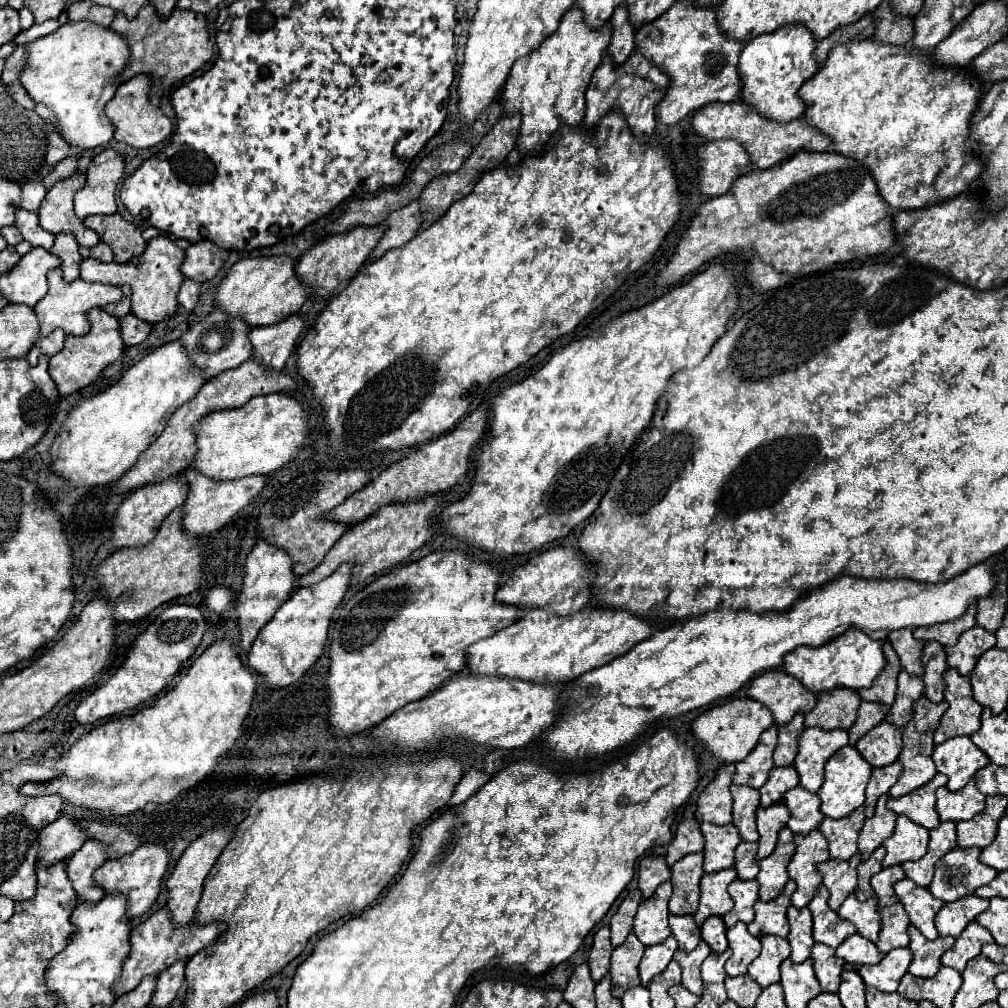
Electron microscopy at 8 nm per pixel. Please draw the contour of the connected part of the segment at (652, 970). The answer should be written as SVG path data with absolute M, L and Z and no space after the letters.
M673 937L665 939L663 945L651 945L645 949L645 955L639 963L639 975L641 975L641 985L647 987L649 981L663 973L665 967L669 965L669 961L673 959L673 953L677 949L677 941Z

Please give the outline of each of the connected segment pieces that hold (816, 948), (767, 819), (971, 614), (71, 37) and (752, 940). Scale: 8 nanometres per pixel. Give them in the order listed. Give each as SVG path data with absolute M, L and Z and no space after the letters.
M823 943L813 945L811 959L813 959L813 969L815 969L815 975L821 983L821 989L827 993L837 993L845 961L835 957L835 949L831 949Z
M775 803L767 809L757 809L757 829L759 829L759 849L757 849L757 859L769 857L775 849L777 843L777 833L781 827L785 827L789 819L789 809L783 803Z
M973 603L965 611L965 615L961 615L961 619L955 619L955 621L949 621L949 623L931 625L931 627L917 627L913 631L913 635L915 635L915 639L919 639L923 643L927 643L927 641L939 641L945 647L955 645L957 639L959 639L959 635L975 625L975 613L977 613L977 605Z
M67 21L57 31L29 43L27 67L21 73L21 83L27 89L27 93L33 97L33 101L49 105L49 109L57 115L65 141L79 145L79 149L85 151L105 145L113 139L115 127L105 115L105 105L117 93L127 63L129 63L129 47L119 33L109 31L109 27L99 27L97 23L91 21L77 21L77 23Z
M737 923L735 927L727 929L727 941L729 941L729 949L733 951L733 955L729 957L729 961L725 963L725 971L729 977L737 977L747 973L747 965L759 955L761 951L761 943L757 937L753 937L747 931L745 923Z

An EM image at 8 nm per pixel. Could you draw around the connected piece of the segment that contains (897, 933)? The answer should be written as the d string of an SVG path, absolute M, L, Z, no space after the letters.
M901 903L889 905L889 907L879 907L877 909L881 915L881 931L877 939L877 949L881 953L889 953L895 947L907 947L909 945L909 917L903 909Z

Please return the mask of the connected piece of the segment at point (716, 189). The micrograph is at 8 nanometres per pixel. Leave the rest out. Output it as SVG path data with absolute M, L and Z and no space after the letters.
M721 139L699 149L699 189L705 195L723 195L731 183L745 173L751 173L751 157L741 143Z

